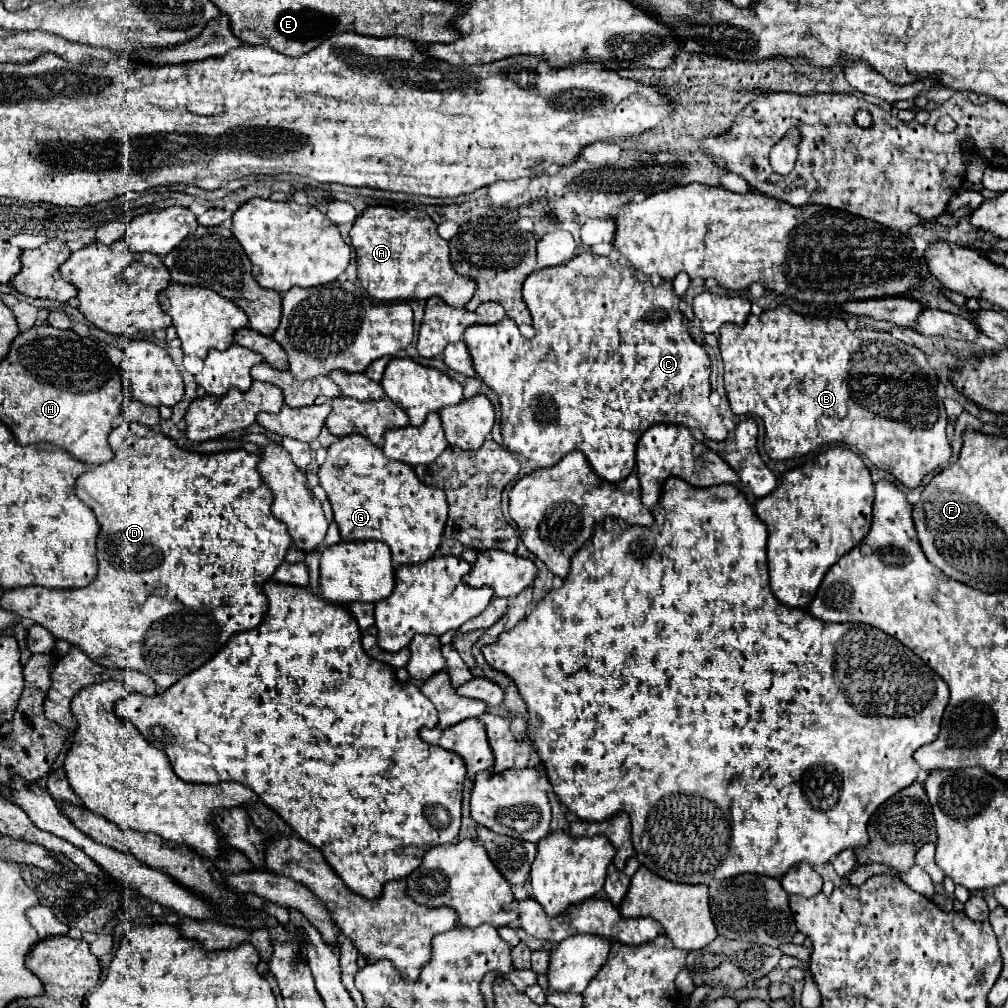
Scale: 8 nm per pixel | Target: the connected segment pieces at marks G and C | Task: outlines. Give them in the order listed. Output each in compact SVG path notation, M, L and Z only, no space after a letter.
M350 434L328 446L328 456L320 466L320 486L326 490L334 510L334 522L340 528L342 540L380 540L392 550L394 564L420 564L438 552L444 524L448 518L446 494L436 486L420 482L412 468L404 462L388 460L382 450L360 434Z
M582 252L576 258L572 258L566 264L560 266L550 266L550 268L540 268L536 272L532 272L526 282L524 282L524 302L528 306L528 310L532 316L533 326L536 328L536 336L532 340L526 340L518 326L514 321L505 317L502 321L492 324L492 326L470 326L464 332L464 342L470 350L476 374L498 394L500 398L500 406L502 406L502 438L504 444L508 446L508 450L512 450L514 454L520 454L528 460L534 460L538 468L550 468L554 464L558 464L562 460L562 456L566 456L572 450L580 450L584 452L586 460L590 462L592 470L608 480L608 482L620 482L624 480L634 464L636 464L636 444L640 440L640 436L654 424L680 424L686 428L698 428L706 438L710 440L724 440L728 430L722 424L722 416L718 414L718 410L710 404L708 396L710 396L710 358L706 354L706 350L688 334L688 330L682 324L682 312L678 308L680 298L672 292L672 284L668 282L660 282L658 286L654 286L652 282L640 282L634 274L632 268L626 264L620 264L616 260L610 260L608 256L598 256L592 252Z

